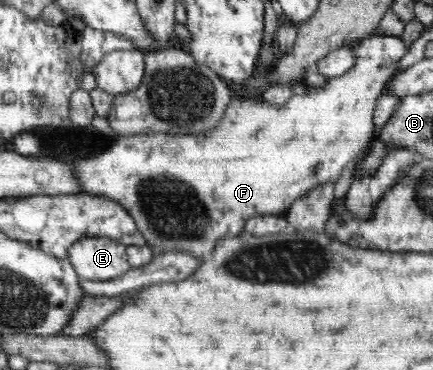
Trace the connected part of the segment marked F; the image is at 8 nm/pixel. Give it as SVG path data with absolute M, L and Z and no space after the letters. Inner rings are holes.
M369 36L359 39L352 45L352 52L354 62L345 74L338 75L335 78L327 80L322 86L309 87L306 95L293 95L287 99L285 103L277 105L277 103L269 103L263 98L253 100L233 100L229 103L229 108L225 110L221 120L212 129L204 130L200 133L193 133L190 135L175 135L171 133L143 133L139 135L120 136L114 145L109 145L105 152L95 154L87 160L81 160L77 164L71 164L71 173L78 182L78 188L82 192L90 195L101 195L112 198L115 202L121 203L130 215L135 219L136 226L139 231L147 237L147 245L152 249L153 254L160 254L167 251L189 253L196 259L207 258L213 254L217 241L223 238L235 238L241 235L245 230L246 222L257 215L279 215L282 216L288 208L298 198L305 196L317 186L323 184L335 184L337 178L341 176L344 167L351 162L351 160L361 160L368 148L372 144L377 131L373 125L373 109L375 102L381 97L383 93L387 94L387 88L395 74L400 72L399 62L401 62L405 53L407 53L408 46L403 43L401 37L395 36Z

